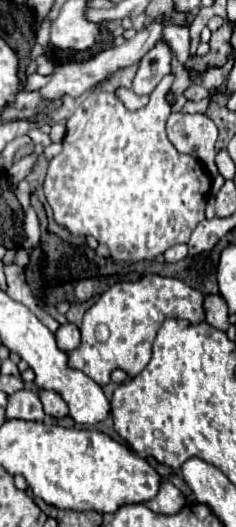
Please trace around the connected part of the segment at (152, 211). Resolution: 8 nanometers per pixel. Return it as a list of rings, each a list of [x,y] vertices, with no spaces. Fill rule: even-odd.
[[[166,75],[152,91],[148,105],[138,111],[128,111],[114,93],[88,93],[68,119],[62,153],[48,165],[44,195],[54,211],[56,223],[64,225],[72,235],[92,235],[98,243],[108,245],[110,257],[116,261],[154,259],[176,243],[188,243],[194,227],[204,221],[212,179],[198,159],[178,153],[166,137],[166,119],[170,115],[166,93],[172,81],[174,77]]]

